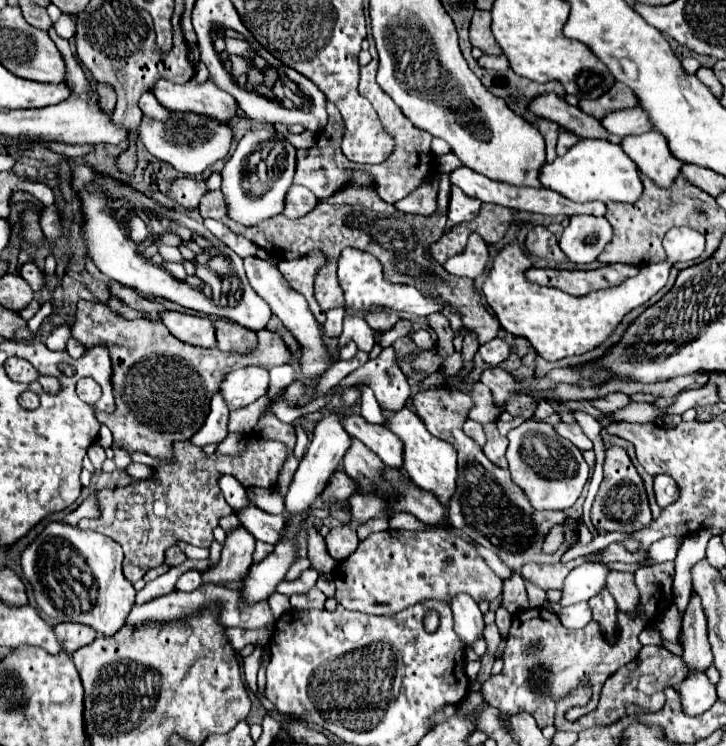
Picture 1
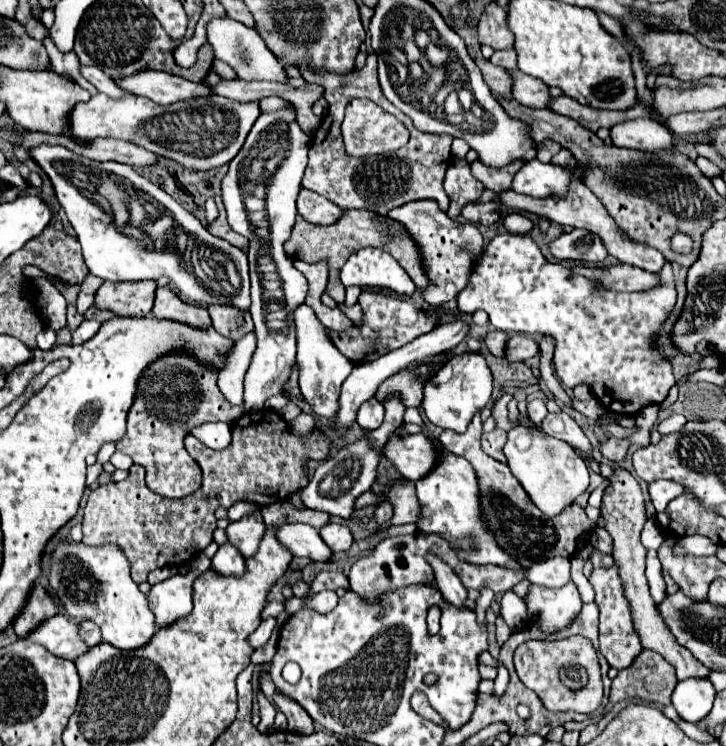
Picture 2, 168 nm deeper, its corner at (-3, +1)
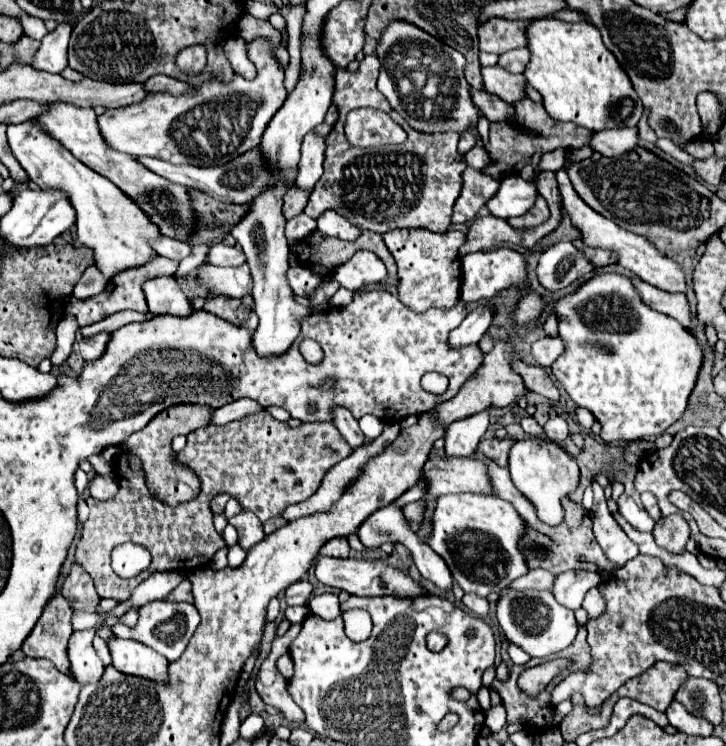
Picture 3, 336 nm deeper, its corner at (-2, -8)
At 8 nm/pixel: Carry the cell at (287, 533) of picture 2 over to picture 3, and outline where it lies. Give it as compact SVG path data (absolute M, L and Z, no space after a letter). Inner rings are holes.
M316 554L314 566L316 566L316 578L322 584L346 590L354 596L422 596L426 594L426 590L420 588L420 584L416 584L406 572L394 570L382 562L368 562L368 560L356 560L356 558L342 560L342 558Z

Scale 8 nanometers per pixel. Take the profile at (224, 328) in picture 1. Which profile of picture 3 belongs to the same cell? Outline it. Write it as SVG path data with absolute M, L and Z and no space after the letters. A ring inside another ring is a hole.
M216 296L216 298L208 298L204 302L204 310L220 316L222 320L228 320L230 324L236 324L240 328L248 328L248 330L256 330L258 326L258 316L252 310L254 308L254 300L252 296L244 296L244 298L228 298L228 296Z

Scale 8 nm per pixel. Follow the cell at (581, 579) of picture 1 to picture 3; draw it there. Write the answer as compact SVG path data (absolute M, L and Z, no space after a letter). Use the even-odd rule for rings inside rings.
M508 590L498 602L498 622L510 642L518 644L530 656L538 656L538 658L556 654L556 652L564 650L566 646L570 646L576 636L576 630L578 630L574 612L560 606L554 600L552 592L548 592L548 590L542 590L542 592L538 592L538 590L524 590L524 592Z

